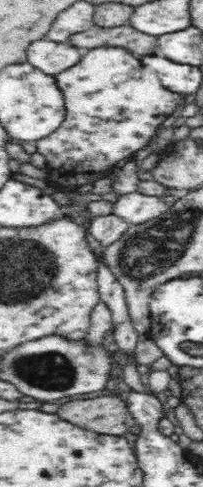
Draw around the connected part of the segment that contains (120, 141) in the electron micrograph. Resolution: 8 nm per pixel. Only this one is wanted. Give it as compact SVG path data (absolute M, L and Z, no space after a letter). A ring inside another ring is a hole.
M98 47L98 49L92 49L92 51L85 51L84 53L86 53L86 55L83 54L82 59L79 60L80 63L74 64L70 69L59 73L58 77L56 77L56 79L58 79L58 87L62 87L62 93L64 93L62 97L64 97L64 101L66 101L66 123L62 123L62 127L60 127L54 135L50 135L50 139L39 139L34 143L38 153L46 158L46 182L55 190L66 189L68 192L75 191L82 187L82 185L94 183L101 176L112 172L112 169L114 169L120 161L131 158L137 151L140 151L142 147L145 147L152 140L156 139L158 133L160 133L160 124L164 123L164 120L173 113L174 109L178 107L180 99L183 98L181 94L174 93L169 89L164 89L162 83L160 83L160 79L158 79L156 75L148 73L148 71L144 69L144 65L142 65L132 53L128 53L128 51L122 49L122 47Z

